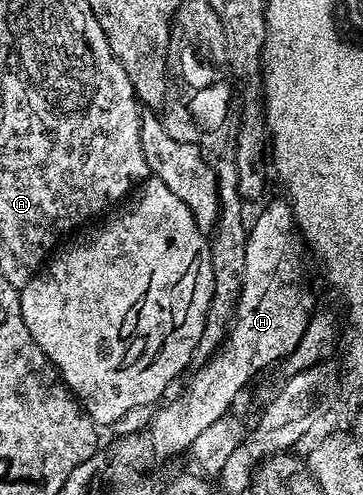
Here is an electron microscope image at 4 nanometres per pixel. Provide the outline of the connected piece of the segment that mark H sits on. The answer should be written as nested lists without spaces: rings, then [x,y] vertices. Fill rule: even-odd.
[[[284,198],[271,200],[261,216],[254,223],[252,220],[245,244],[247,269],[229,336],[205,366],[192,372],[185,392],[175,396],[166,407],[158,406],[157,416],[149,423],[149,443],[161,459],[185,453],[203,429],[229,413],[241,390],[260,371],[279,364],[299,345],[315,314],[313,291],[301,264],[303,240],[293,219],[293,208]]]

